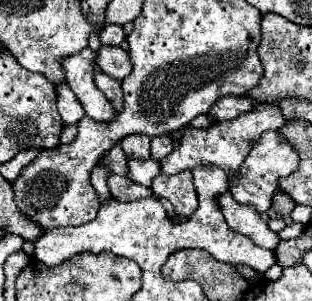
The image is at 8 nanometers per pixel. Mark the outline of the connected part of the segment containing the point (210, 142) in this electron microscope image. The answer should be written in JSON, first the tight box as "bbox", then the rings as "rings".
{"bbox":[160,104,286,178],"rings":[[[260,104],[256,110],[252,110],[244,116],[238,116],[236,120],[212,122],[212,126],[206,130],[186,128],[180,138],[182,146],[178,150],[172,150],[172,154],[168,154],[166,158],[160,160],[160,170],[162,170],[162,174],[172,176],[182,170],[192,170],[200,164],[216,164],[216,166],[222,166],[224,172],[232,178],[232,172],[236,172],[240,168],[246,154],[250,152],[252,138],[258,138],[266,130],[278,130],[284,126],[284,122],[286,120],[284,120],[280,108],[276,108],[272,104]]]}

